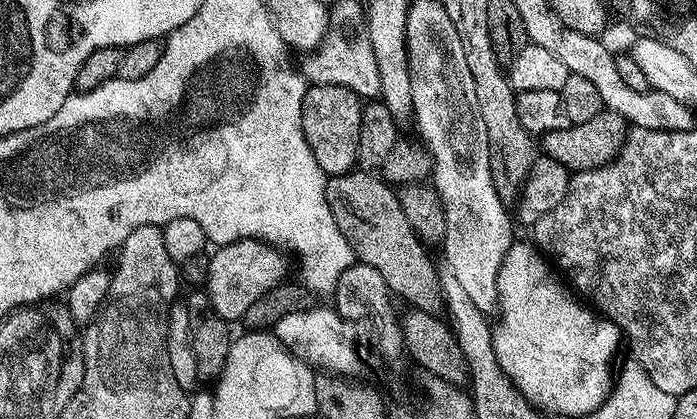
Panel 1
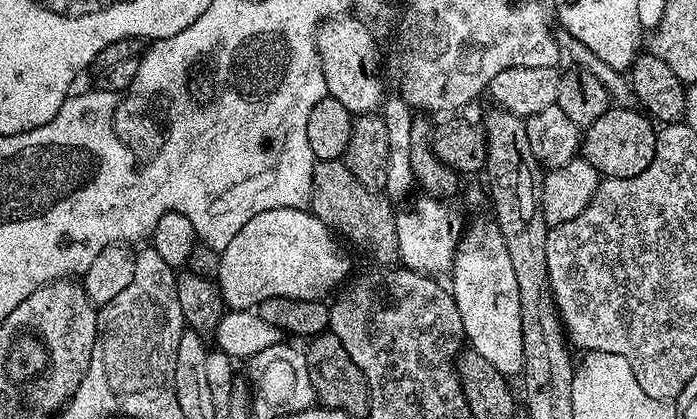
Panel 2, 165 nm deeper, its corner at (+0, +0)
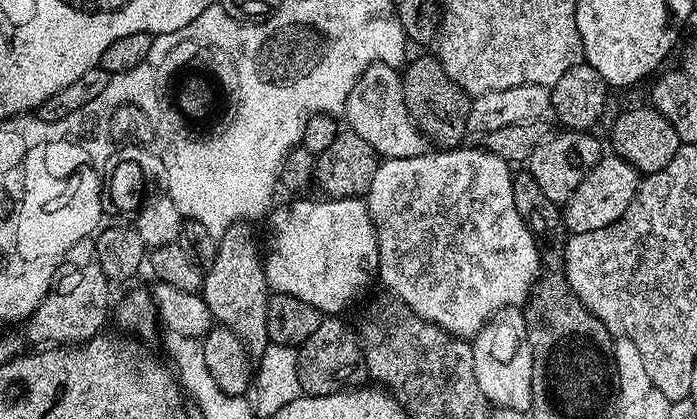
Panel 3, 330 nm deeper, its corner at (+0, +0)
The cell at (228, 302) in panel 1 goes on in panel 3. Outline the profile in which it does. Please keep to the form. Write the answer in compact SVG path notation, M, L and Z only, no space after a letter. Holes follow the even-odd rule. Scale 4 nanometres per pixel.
M304 198L293 199L293 200L296 200L293 202L293 204L284 204L281 206L280 209L278 209L279 207L277 207L275 211L271 213L271 216L273 215L272 216L272 233L270 233L268 236L268 248L266 244L266 251L263 253L263 256L262 256L262 261L264 264L264 276L266 277L266 279L268 279L269 289L271 289L273 293L281 292L282 294L290 294L294 298L302 298L302 302L310 302L310 306L314 306L315 308L317 308L317 310L320 311L321 314L343 313L340 311L342 311L343 308L346 307L347 304L350 303L351 300L354 299L355 296L359 294L359 292L366 291L367 288L371 286L372 280L374 284L374 281L377 279L377 276L380 270L380 259L378 258L378 238L376 237L376 231L374 230L374 222L372 221L372 216L371 214L368 213L367 203L365 203L365 201L360 198L353 198L351 200L333 200L331 198L319 198L320 200L300 200L300 199L304 199Z

